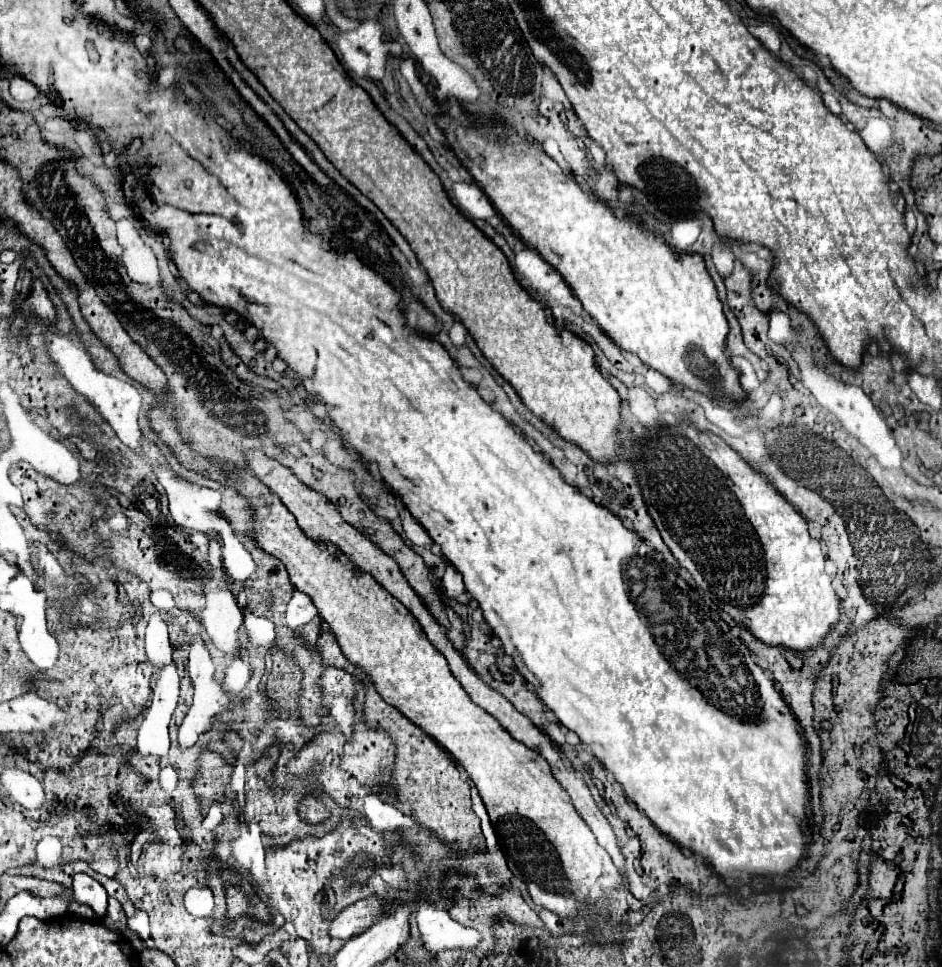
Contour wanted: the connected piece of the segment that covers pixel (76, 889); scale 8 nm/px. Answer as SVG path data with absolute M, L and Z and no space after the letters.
M75 875L73 877L73 897L79 903L87 903L93 907L97 917L101 919L105 915L105 905L107 905L107 893L99 881L95 881L89 875Z

